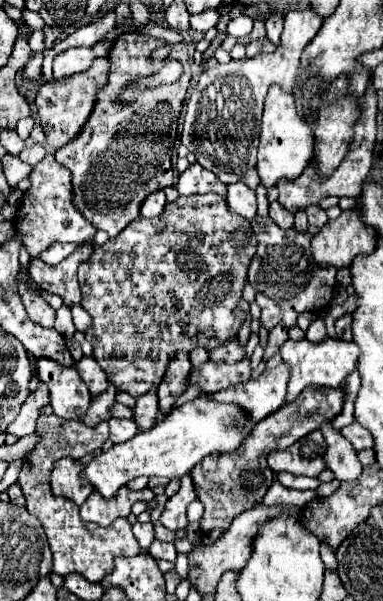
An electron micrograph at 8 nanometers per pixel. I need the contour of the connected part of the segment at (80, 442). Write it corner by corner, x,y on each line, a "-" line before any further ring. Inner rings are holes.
51,414
51,416
39,416
37,434
39,434
39,442
25,458
23,470
19,474
19,484
27,498
25,504
27,510
31,512
31,516
39,518
45,528
53,552
53,572
61,576
79,572
89,582
101,582
105,576
113,572
113,560
117,556
137,556
141,552
139,542
131,532
131,524
125,518
119,518
109,526
83,522
79,516
79,506
73,500
67,500
65,496
53,496
49,478
51,478
51,468
59,458
95,454
109,438
109,424
99,422
95,428
89,428
81,420
63,420

